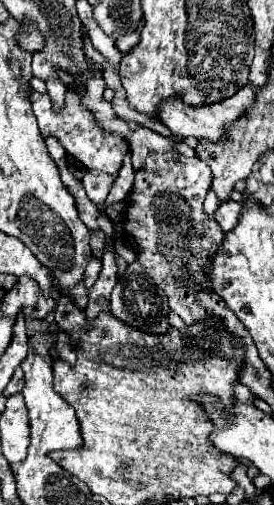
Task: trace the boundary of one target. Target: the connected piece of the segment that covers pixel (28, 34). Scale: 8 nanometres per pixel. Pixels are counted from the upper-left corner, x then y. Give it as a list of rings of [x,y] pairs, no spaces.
[[[25,18],[19,26],[19,32],[17,32],[17,44],[21,50],[27,50],[31,54],[35,52],[41,52],[43,50],[43,44],[45,44],[45,38],[41,36],[37,24],[29,18]]]

